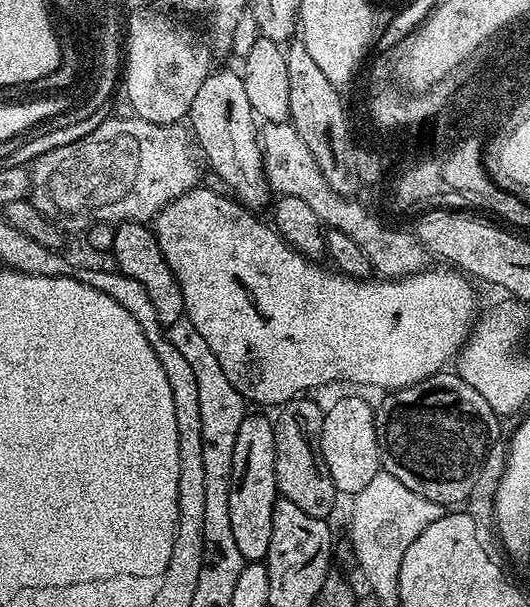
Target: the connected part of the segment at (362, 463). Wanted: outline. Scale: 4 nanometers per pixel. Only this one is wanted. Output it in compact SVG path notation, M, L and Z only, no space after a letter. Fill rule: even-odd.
M341 397L333 406L328 406L322 419L321 447L338 494L354 495L363 491L383 469L374 406L369 406L361 397Z

